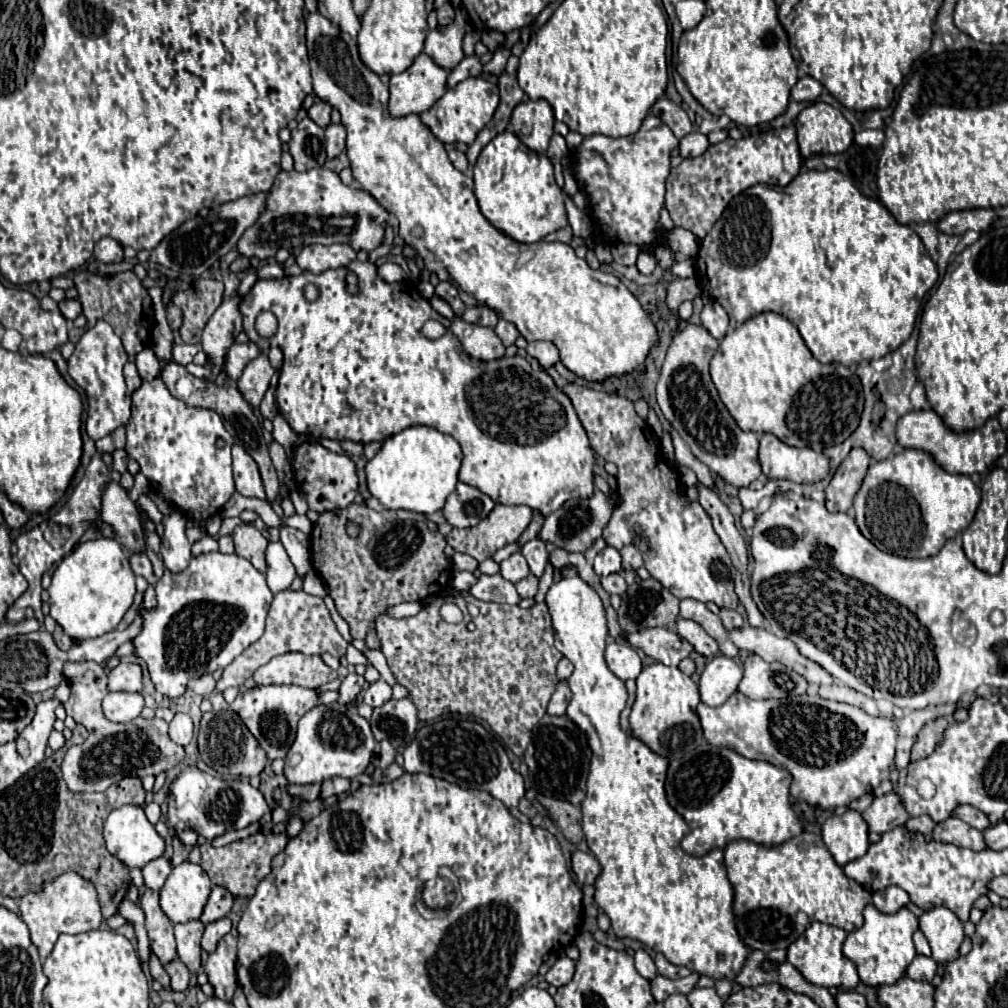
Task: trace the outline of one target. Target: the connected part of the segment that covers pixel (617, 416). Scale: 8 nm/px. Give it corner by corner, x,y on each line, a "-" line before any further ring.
568,384
564,394
572,400
576,414
588,434
592,450
618,466
618,502
604,528
606,544
620,550
624,540
632,540
644,556
644,566
654,580
674,596
714,602
720,608
736,608
734,576
730,554
712,528
712,518
700,502
688,502
680,472
662,456
660,440
648,422
634,410
634,402
618,394
596,392
586,386

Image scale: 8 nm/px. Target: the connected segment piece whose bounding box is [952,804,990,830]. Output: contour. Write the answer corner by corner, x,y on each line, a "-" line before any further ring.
960,804
960,806
956,806
956,810
952,812
952,816
964,820
966,824
974,826
976,830
986,830
986,828
990,826
986,814
980,812
980,810
976,810
974,806
968,806
968,804

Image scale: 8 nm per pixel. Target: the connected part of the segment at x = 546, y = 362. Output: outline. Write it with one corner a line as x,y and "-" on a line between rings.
548,340
530,342
526,350
528,350
528,354
530,354
532,358
536,358
536,360
540,362
542,368
550,368
550,366
554,366
554,364
560,360
558,348
556,348
552,342
548,342

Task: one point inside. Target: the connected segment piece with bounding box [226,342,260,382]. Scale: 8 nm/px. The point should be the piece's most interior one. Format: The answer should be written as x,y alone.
239,355

